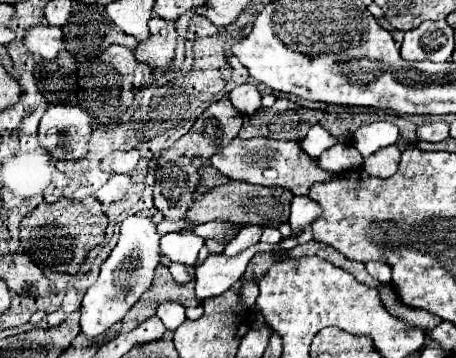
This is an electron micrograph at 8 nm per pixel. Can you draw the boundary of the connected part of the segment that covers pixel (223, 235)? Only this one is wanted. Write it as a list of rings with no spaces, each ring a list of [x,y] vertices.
[[[213,221],[213,223],[205,223],[205,225],[197,225],[193,231],[203,237],[203,239],[215,239],[219,243],[229,243],[231,239],[237,237],[241,227],[233,225],[233,223],[221,223],[221,221]]]

